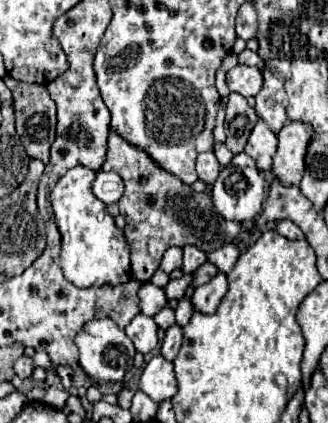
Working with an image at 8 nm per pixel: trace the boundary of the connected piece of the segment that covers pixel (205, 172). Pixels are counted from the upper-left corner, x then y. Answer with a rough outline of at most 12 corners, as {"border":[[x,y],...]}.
{"border":[[214,151],[198,155],[196,173],[210,185],[220,173]]}

